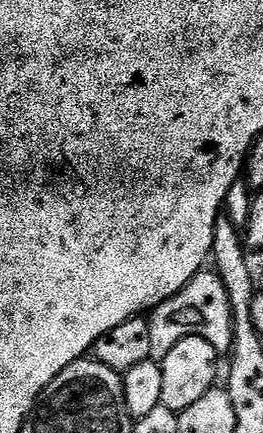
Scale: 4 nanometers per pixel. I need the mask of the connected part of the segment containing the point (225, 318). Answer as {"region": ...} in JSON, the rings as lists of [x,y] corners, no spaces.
{"region":[[[203,269],[166,303],[149,312],[152,329],[152,356],[161,357],[170,352],[172,345],[189,335],[204,337],[220,353],[226,353],[234,345],[234,314],[230,298],[224,289],[224,281],[213,270]]]}

